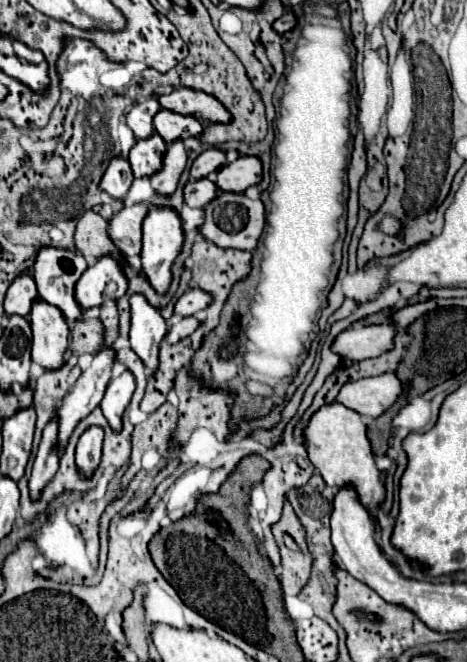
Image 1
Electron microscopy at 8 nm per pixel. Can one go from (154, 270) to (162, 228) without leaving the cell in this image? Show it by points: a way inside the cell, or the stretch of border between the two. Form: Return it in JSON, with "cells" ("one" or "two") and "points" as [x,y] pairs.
{"cells":"one","points":[[152,270]]}

